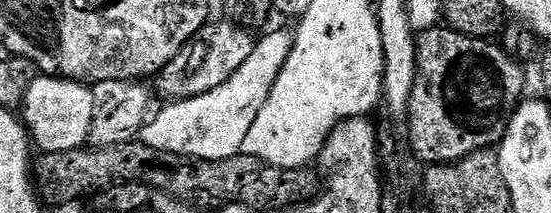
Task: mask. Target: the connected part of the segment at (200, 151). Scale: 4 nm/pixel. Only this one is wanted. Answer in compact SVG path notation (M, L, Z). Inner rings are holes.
M274 30L267 38L259 37L254 43L252 56L240 64L238 71L227 82L212 92L204 92L204 96L183 98L166 104L158 115L155 113L142 127L140 141L160 152L172 152L204 162L224 160L239 153L244 136L248 136L248 128L252 128L268 96L274 91L274 81L290 58L294 40L295 35L286 30Z

